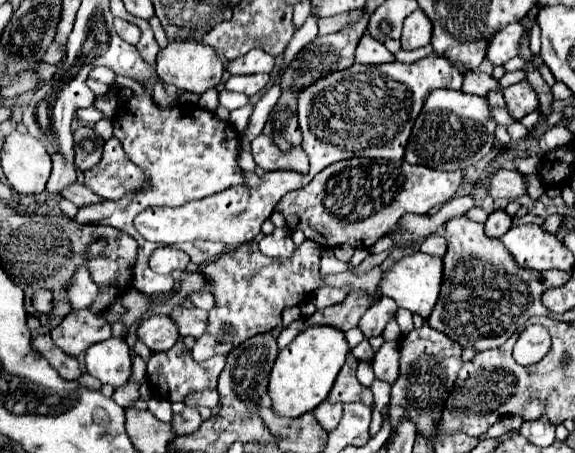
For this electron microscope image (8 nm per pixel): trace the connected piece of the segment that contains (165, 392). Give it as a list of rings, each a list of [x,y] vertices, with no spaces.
[[[178,341],[168,353],[154,353],[148,361],[148,383],[152,393],[158,399],[166,399],[170,403],[174,401],[184,401],[188,393],[192,391],[204,391],[204,389],[216,389],[218,375],[226,363],[226,357],[215,355],[214,357],[198,363],[192,359],[192,353],[188,353],[186,345]]]

